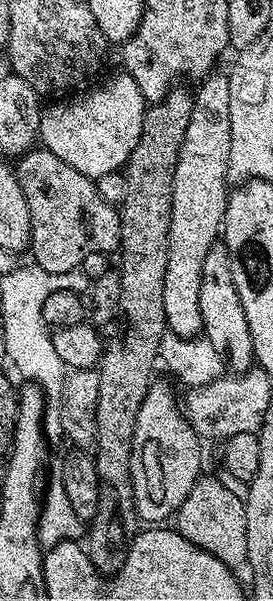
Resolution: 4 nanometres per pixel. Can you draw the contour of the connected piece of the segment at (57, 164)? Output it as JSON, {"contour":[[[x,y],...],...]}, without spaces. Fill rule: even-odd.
{"contour":[[[35,146],[30,151],[17,157],[16,175],[18,185],[28,202],[28,214],[30,215],[30,247],[29,255],[34,255],[33,263],[37,267],[48,270],[52,274],[64,274],[74,268],[81,268],[84,258],[93,252],[113,253],[122,243],[120,226],[122,225],[121,211],[115,205],[110,204],[98,192],[97,183],[91,177],[80,174],[68,162],[60,162],[56,154],[52,154],[47,148]]]}

